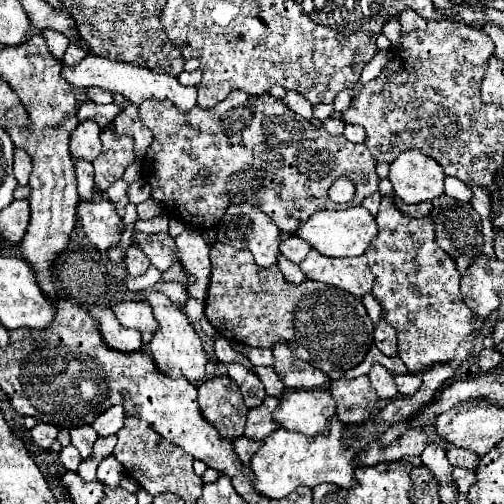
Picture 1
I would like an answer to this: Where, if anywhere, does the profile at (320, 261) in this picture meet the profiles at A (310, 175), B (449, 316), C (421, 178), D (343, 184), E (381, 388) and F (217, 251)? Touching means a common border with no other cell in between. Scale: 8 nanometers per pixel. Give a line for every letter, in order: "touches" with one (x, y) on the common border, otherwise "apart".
A: apart
B: touches (371, 272)
C: apart
D: apart
E: apart
F: touches (334, 286)

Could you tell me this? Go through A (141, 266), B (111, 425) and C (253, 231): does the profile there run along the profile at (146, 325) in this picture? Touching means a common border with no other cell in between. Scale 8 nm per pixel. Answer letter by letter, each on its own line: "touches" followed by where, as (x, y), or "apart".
A: apart
B: apart
C: apart

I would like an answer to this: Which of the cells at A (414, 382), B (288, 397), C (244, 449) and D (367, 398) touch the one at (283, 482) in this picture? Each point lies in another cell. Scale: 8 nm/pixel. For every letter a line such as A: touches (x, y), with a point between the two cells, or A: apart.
A: apart
B: touches (305, 434)
C: touches (254, 453)
D: touches (341, 420)

